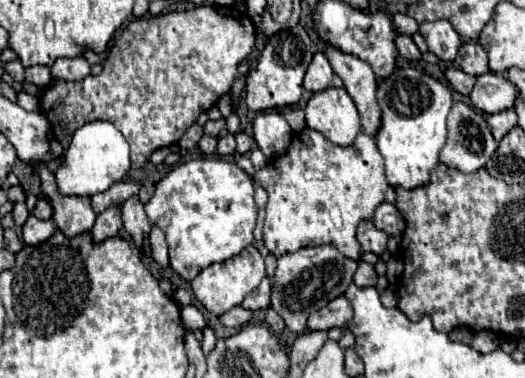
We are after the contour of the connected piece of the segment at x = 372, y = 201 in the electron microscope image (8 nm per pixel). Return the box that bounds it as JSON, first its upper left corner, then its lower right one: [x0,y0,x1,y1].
[253,128,389,262]

